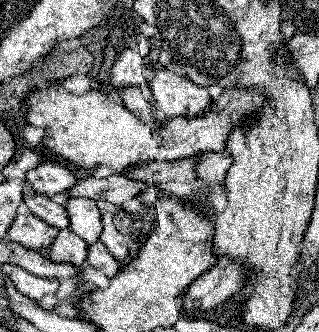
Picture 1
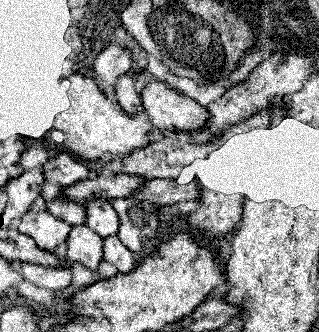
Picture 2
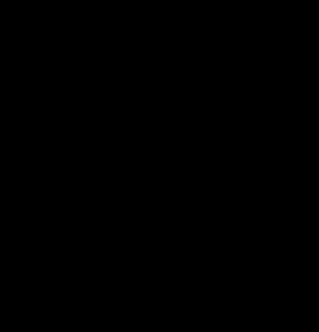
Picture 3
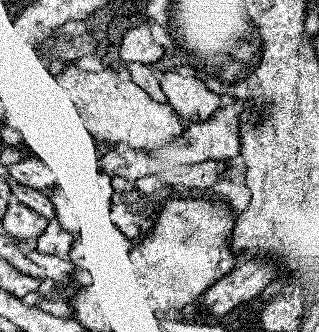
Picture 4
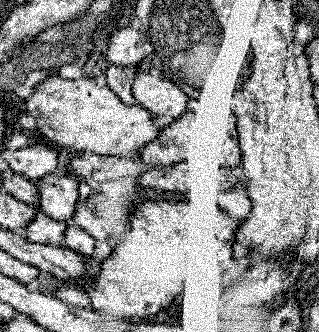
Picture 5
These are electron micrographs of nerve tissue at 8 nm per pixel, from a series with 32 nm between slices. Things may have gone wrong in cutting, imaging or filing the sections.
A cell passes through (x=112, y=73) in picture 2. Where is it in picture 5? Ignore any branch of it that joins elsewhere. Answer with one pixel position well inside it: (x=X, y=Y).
(x=124, y=49)

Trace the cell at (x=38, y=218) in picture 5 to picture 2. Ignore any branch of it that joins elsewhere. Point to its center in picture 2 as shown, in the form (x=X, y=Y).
(x=84, y=248)

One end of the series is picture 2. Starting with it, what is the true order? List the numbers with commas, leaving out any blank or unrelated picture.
2, 1, 4, 5

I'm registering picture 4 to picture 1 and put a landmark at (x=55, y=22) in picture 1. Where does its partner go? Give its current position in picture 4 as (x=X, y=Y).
(x=64, y=4)

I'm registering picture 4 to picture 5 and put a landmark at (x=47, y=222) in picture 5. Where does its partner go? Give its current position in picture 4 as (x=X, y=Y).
(x=56, y=231)

